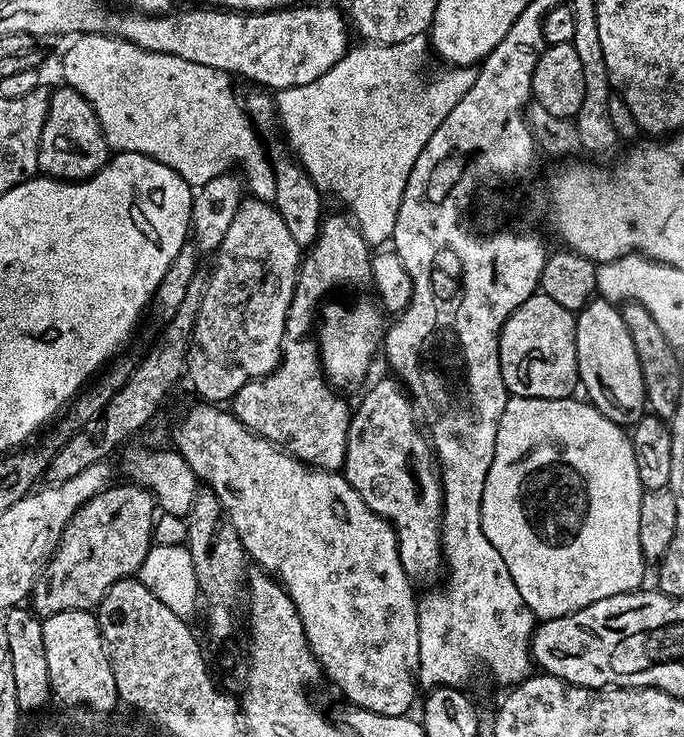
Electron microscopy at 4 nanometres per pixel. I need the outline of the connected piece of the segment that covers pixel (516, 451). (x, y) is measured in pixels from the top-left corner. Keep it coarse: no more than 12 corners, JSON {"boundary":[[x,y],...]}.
{"boundary":[[513,396],[482,530],[541,621],[634,592],[646,489],[583,399]]}

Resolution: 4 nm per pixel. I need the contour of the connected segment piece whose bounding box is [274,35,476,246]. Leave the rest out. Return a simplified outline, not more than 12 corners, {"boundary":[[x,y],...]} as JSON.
{"boundary":[[427,35],[364,42],[274,101],[291,155],[384,246],[474,86]]}

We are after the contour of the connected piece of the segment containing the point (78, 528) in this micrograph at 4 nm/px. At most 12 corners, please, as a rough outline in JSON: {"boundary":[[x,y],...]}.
{"boundary":[[131,482],[90,498],[34,582],[37,616],[95,609],[152,549]]}

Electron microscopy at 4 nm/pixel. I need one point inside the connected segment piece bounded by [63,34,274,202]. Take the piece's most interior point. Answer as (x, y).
(188, 117)

